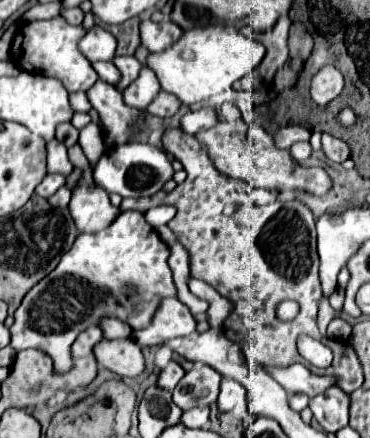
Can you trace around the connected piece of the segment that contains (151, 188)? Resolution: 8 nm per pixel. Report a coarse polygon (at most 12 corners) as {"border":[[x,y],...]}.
{"border":[[144,142],[106,152],[96,184],[154,196],[172,178],[168,154]]}

